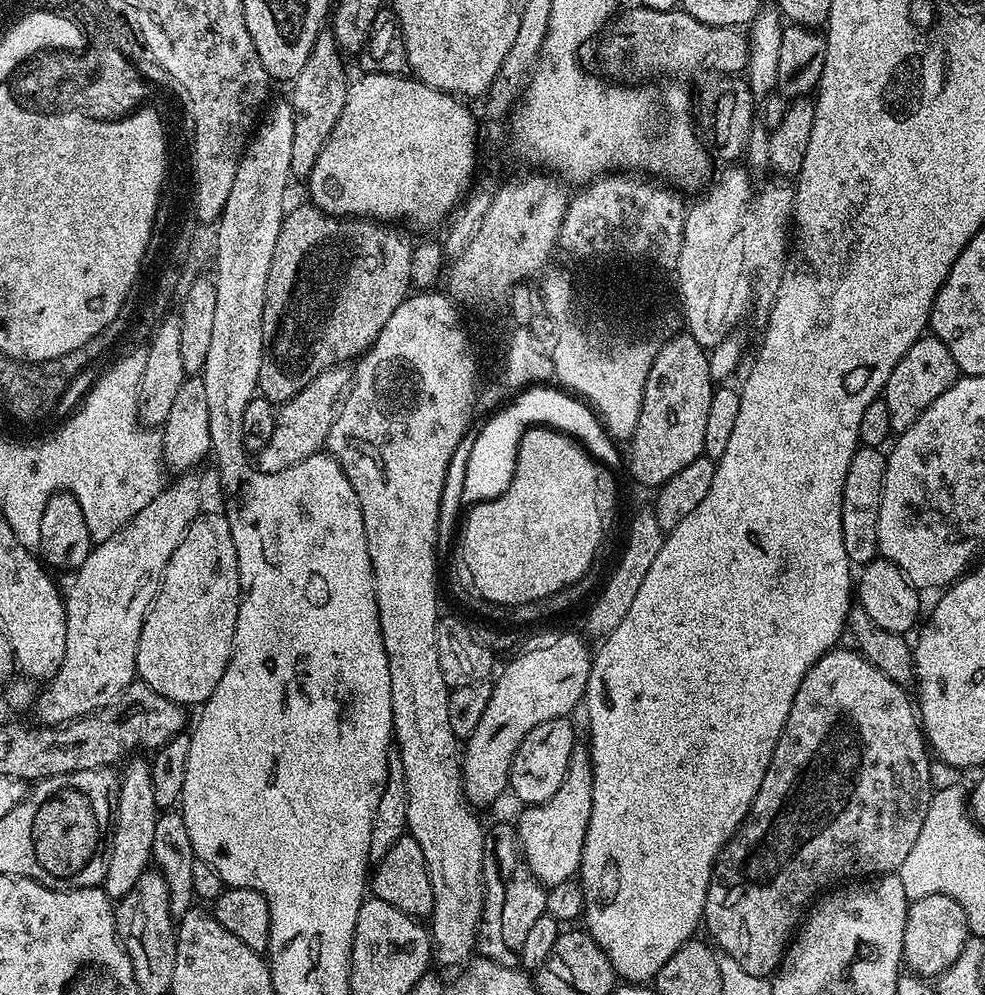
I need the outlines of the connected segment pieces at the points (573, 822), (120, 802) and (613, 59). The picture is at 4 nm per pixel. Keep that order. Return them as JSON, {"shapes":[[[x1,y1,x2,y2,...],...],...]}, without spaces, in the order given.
{"shapes":[[[577,743,572,751,572,757,568,763,568,773,558,786,558,794,550,798,544,804,534,804,523,809,520,821,515,821,516,839,520,841,520,850,525,865,529,872,545,886,551,886,558,882,572,880,580,871,582,860,582,846,586,842,586,826,590,822,590,806,594,794,594,782,592,781,592,755,588,752,587,743]],[[129,759,123,765,124,772,119,773,120,789,116,791,116,802,112,814,108,869,102,885,104,893,110,898,121,898,128,894,138,878,141,878,152,864,154,822,158,809,151,785,151,766,147,759,131,760]],[[633,6,629,12,622,12,607,25,606,31,598,40,600,43,600,64,604,67,605,72,603,75,613,81,648,82,651,81,648,80,651,76,676,78,672,76,692,76,695,72,740,74,748,67,748,38,739,27,715,28,709,24,698,22,698,18,686,14,679,7,671,8,669,12,663,12,662,10]]]}

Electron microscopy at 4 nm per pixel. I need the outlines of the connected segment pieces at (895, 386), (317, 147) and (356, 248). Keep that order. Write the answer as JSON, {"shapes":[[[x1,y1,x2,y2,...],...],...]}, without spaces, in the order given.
{"shapes":[[[925,334,918,342,914,342,914,346,910,346,910,350,902,354,902,362,894,366,894,374,890,374,882,393,886,406,890,406,890,426,893,433,899,434,914,426,922,410,926,410,926,406,930,406,930,402,934,402,934,398,945,392,957,378,954,354,946,350,937,336]],[[322,30,310,50,310,58,306,58,302,70,298,70,296,79,291,81,292,96,290,103,294,110,294,150,290,158,292,175,296,178,307,178,314,170,314,162,318,162,318,154,326,146,338,118,342,118,342,106,346,106,346,94,350,83,350,75,344,69,345,53,341,51,339,42,335,39,331,31]],[[311,202,285,215,278,242,274,242,274,258,270,258,270,278,266,278,259,395,279,406,314,382,318,374,347,365,347,360,355,361,372,347,390,314,398,310,413,287,410,266,414,240,396,228,371,218,331,216]]]}

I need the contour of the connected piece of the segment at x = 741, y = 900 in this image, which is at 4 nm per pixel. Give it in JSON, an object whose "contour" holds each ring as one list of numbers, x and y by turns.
{"contour":[[837,646,822,658,818,658,818,662,814,662,814,666,810,666,808,673,802,678,802,686,798,686,798,694,794,694,794,702,790,706,786,726,782,730,779,742,774,746,770,766,762,778,762,786,750,806,748,817,726,842,719,858,716,859,716,865,712,868,710,886,706,890,706,906,702,924,705,929,708,927,715,947,723,955,734,958,734,962,738,962,738,966,742,966,746,974,768,978,775,973,780,966,780,961,784,959,784,953,798,925,803,921,810,905,821,894,827,893,829,889,841,882,852,882,857,878,875,878,881,874,892,874,899,870,902,862,906,862,906,854,910,854,914,842,918,842,922,822,926,822,926,810,932,801,934,783,932,784,932,768,928,765,930,749,924,739,924,730,918,719,913,697,911,700,904,693,907,692,905,685,886,678,886,674,882,674,882,670,878,670,878,666,871,664,865,656,860,655,859,651,844,647]]}

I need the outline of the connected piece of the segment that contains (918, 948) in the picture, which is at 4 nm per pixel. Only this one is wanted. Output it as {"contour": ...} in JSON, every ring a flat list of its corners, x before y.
{"contour":[[930,894,926,898,918,898,911,901,908,906,906,930,904,931,903,963,909,973,925,978,936,978,962,954,963,946,967,943,969,937,966,914,962,914,962,906,958,906,958,902,954,902,954,898,942,894]]}

